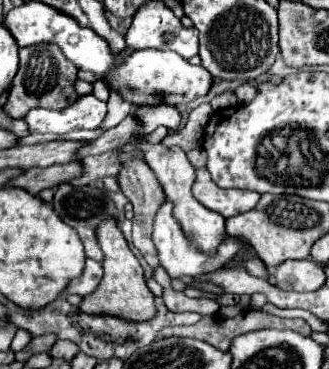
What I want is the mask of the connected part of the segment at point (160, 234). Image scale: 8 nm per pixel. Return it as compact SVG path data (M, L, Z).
M169 201L163 203L163 207L159 207L157 215L155 215L155 223L153 223L153 243L157 247L157 255L159 255L159 263L165 267L165 271L169 273L169 277L195 277L195 275L201 275L201 273L209 273L209 271L215 271L215 269L221 269L227 259L231 259L237 251L239 251L239 245L235 239L227 239L219 249L217 249L217 255L205 255L201 251L197 251L189 241L187 237L183 235L179 223L173 219L171 215L171 209L173 205Z

